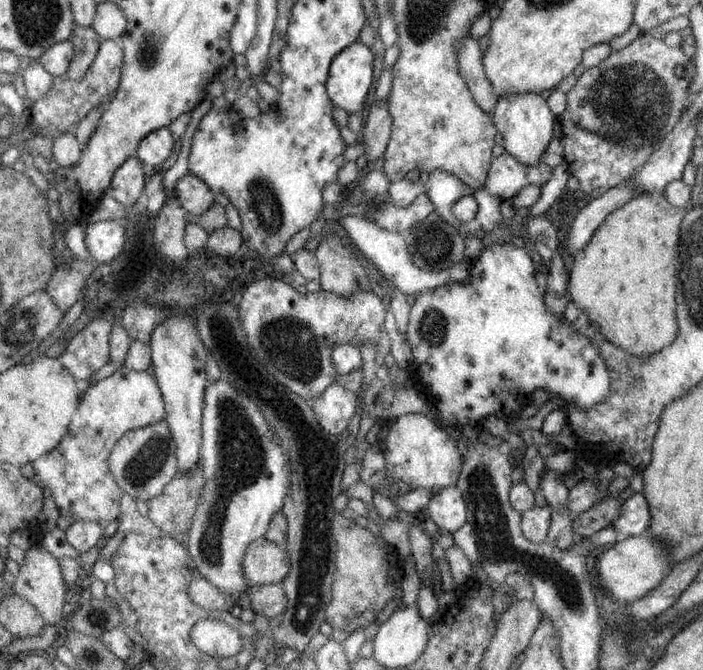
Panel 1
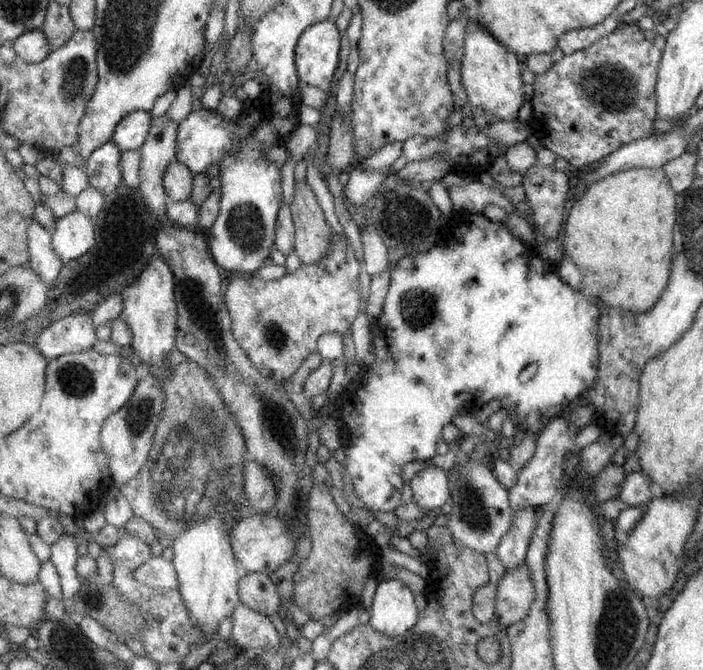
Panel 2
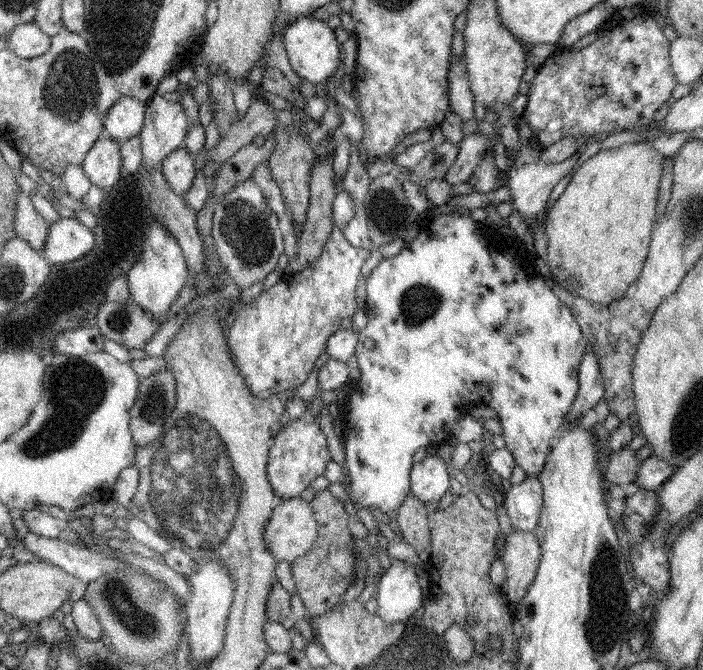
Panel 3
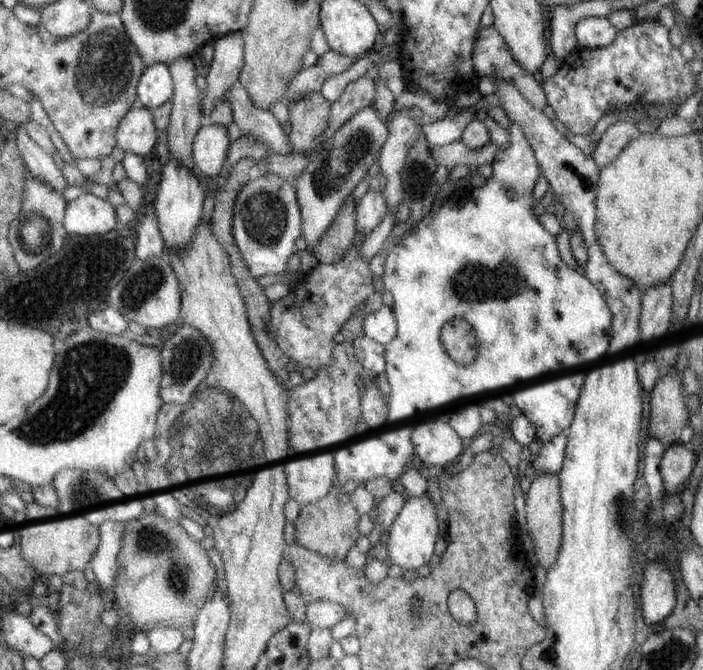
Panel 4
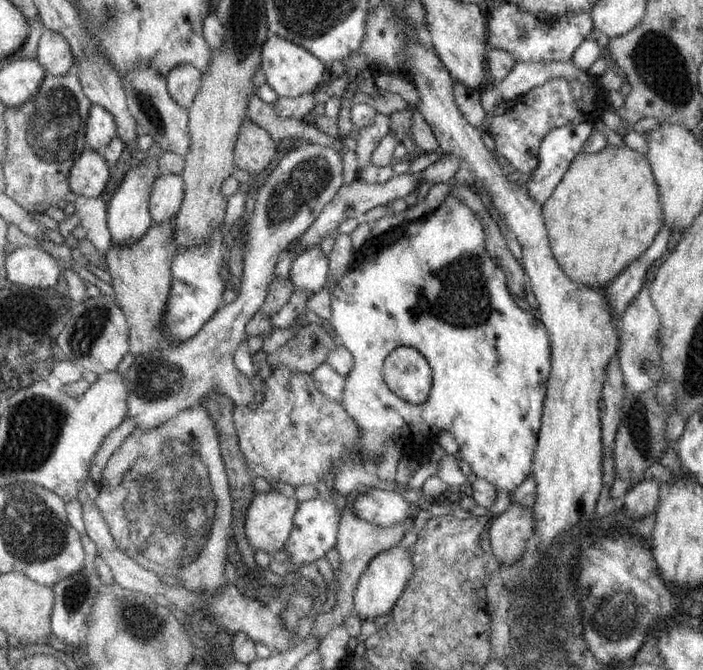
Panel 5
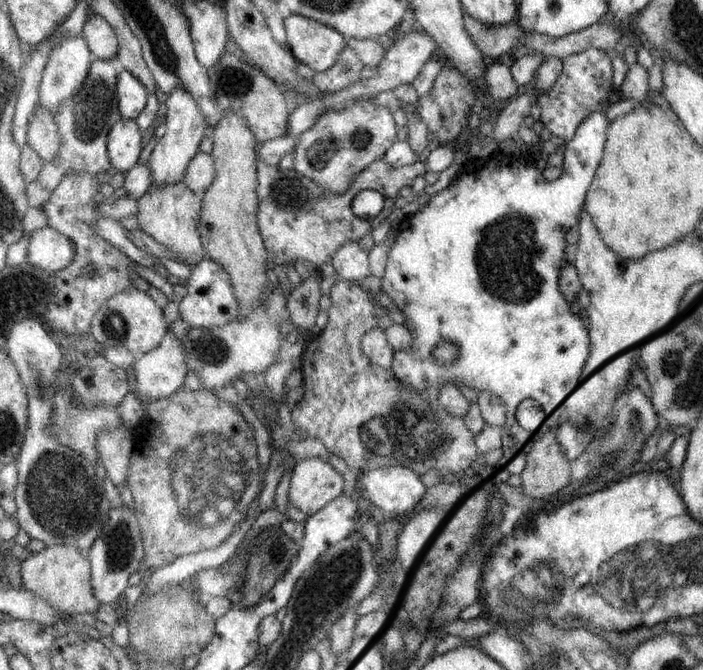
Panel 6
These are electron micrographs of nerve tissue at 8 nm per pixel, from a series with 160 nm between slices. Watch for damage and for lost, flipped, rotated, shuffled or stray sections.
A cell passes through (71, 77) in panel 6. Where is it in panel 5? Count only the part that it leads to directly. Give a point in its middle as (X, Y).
(18, 83)

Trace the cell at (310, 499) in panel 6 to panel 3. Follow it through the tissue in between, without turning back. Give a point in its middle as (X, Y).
(293, 531)

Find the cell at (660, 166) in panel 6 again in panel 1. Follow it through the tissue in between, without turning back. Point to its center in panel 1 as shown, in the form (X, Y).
(625, 278)

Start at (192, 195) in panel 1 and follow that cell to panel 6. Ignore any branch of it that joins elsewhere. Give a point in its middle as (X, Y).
(200, 176)

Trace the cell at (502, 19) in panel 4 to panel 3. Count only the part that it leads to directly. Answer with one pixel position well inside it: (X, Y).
(497, 64)

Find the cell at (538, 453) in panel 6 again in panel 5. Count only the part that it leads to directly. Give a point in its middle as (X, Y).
(510, 530)

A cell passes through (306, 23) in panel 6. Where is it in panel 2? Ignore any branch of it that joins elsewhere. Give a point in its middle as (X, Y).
(318, 50)

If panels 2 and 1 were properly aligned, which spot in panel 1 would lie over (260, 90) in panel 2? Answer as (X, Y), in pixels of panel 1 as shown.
(286, 104)

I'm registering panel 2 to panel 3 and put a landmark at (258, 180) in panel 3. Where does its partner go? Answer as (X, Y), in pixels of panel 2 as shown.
(257, 186)

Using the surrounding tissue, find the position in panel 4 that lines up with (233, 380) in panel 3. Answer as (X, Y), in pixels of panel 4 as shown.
(253, 354)

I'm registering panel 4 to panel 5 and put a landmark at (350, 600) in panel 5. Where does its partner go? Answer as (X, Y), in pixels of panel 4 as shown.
(393, 536)

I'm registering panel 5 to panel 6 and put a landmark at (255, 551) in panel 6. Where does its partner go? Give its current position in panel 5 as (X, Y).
(224, 572)

